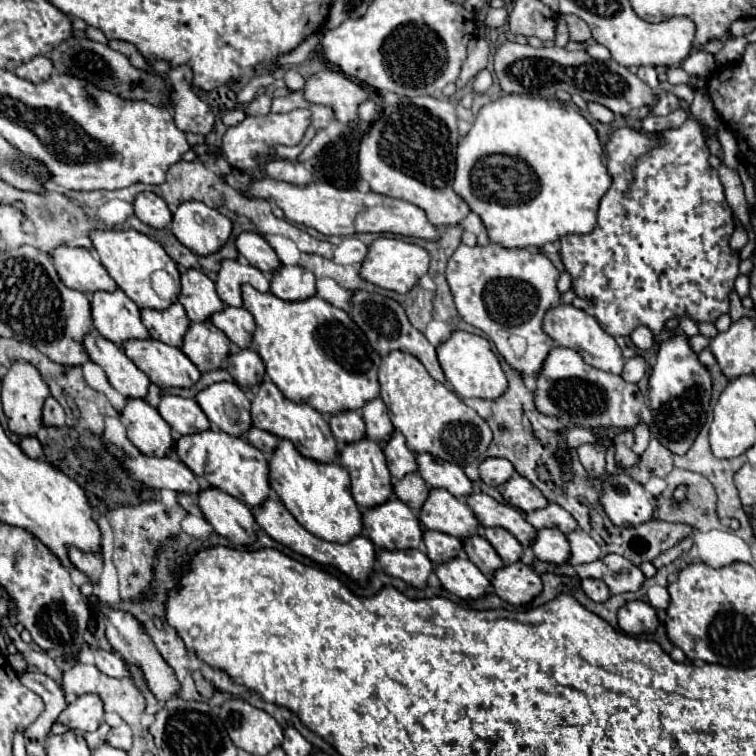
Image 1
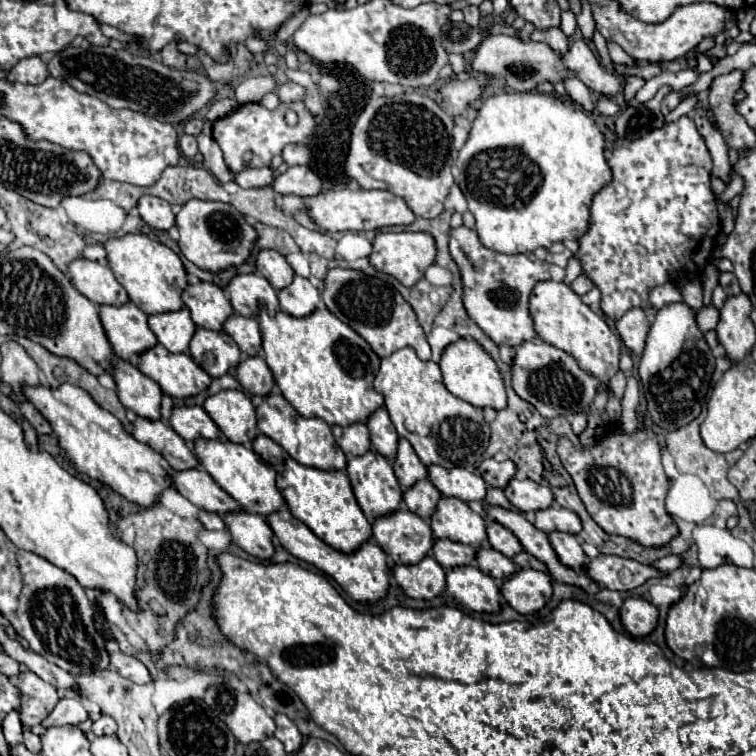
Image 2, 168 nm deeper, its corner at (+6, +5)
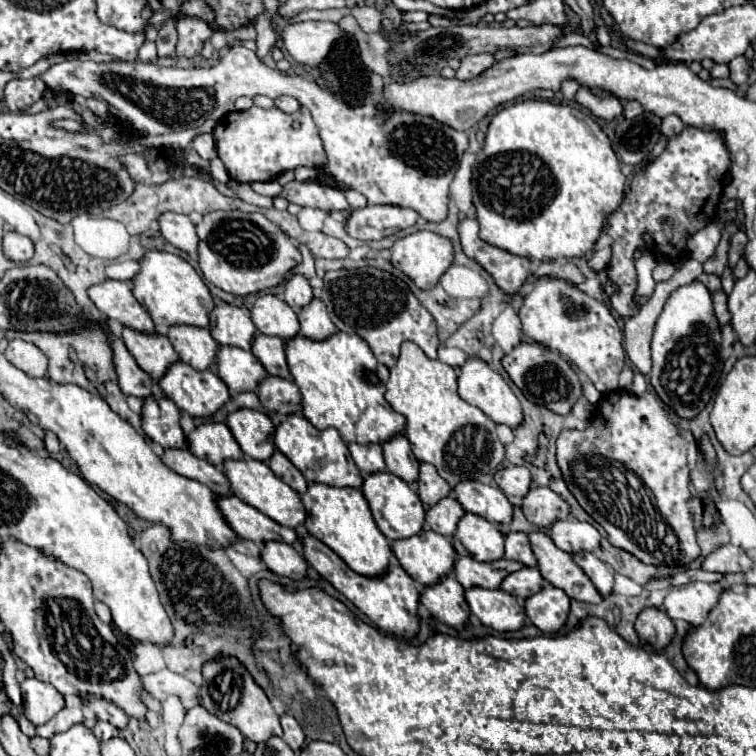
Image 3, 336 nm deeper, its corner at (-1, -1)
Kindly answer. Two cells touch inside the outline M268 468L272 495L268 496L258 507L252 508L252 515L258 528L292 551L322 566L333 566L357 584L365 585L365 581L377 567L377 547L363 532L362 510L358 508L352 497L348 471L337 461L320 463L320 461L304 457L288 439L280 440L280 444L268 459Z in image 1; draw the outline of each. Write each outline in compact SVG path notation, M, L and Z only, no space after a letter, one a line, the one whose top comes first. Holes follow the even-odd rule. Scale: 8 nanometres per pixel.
M281 439L268 459L269 484L272 495L284 503L286 509L304 529L324 539L344 544L363 534L362 510L352 497L349 474L339 462L320 463L298 452L288 439Z
M274 495L268 496L258 507L252 508L252 515L254 515L258 528L266 532L274 541L318 562L322 566L337 568L357 584L365 585L365 581L368 580L369 575L377 567L377 547L372 544L370 538L365 536L364 533L352 537L350 541L344 542L344 544L320 539L320 537L316 537L316 535L304 529L304 526L300 525L290 511L286 509L284 503Z

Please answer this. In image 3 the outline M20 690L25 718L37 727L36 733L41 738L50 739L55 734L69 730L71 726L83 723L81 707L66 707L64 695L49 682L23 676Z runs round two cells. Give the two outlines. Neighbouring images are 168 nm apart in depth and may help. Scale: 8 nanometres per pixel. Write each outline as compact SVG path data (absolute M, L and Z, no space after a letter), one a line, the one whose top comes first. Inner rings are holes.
M23 676L20 680L25 718L35 727L42 726L61 712L65 706L64 695L49 682Z
M67 706L63 708L49 722L37 727L37 735L41 736L41 738L50 739L55 734L69 730L71 726L82 724L84 717L81 710L79 706Z

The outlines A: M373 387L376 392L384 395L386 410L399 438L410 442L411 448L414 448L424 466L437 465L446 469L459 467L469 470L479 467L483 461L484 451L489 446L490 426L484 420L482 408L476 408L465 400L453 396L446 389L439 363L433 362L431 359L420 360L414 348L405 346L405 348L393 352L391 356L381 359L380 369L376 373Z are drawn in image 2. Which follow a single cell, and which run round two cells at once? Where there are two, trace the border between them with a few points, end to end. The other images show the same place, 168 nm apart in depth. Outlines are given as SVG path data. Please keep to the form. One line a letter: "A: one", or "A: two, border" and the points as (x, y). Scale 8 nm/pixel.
A: one

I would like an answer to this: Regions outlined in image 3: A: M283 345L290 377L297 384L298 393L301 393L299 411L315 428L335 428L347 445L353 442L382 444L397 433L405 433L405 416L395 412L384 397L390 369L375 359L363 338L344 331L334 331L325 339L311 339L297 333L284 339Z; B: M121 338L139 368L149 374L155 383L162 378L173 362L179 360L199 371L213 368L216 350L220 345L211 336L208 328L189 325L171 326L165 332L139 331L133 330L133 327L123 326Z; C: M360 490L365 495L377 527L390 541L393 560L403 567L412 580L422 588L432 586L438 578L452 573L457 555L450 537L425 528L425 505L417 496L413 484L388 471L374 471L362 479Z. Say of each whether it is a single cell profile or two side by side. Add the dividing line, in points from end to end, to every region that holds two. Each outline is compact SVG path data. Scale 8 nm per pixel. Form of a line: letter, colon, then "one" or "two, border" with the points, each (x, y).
A: one
B: two, border (165, 332), (172, 346), (180, 359)
C: two, border (424, 528), (408, 537), (390, 541)

